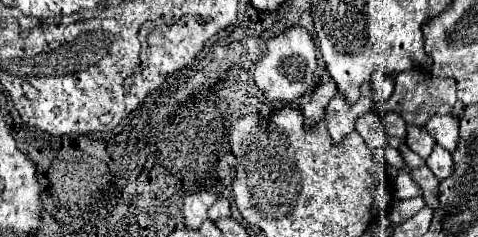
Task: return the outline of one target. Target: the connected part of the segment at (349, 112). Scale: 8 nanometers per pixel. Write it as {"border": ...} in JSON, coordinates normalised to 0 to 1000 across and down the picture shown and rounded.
{"border":[[[778,359],[757,367],[757,409],[732,443],[715,418],[715,401],[703,401],[686,460],[682,460],[682,527],[686,527],[686,561],[695,578],[695,603],[715,603],[724,586],[724,570],[732,570],[745,544],[745,511],[757,477],[774,468],[778,443],[778,409],[782,409],[782,376]]]}

